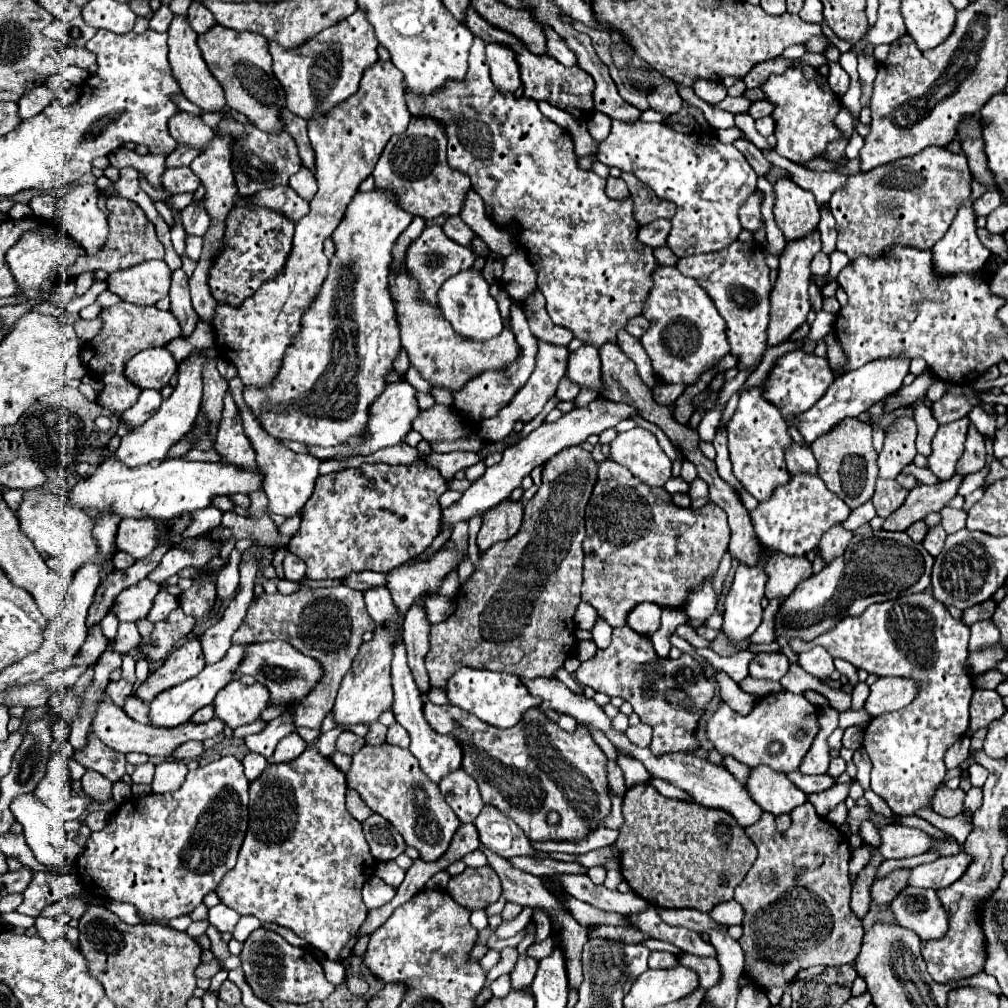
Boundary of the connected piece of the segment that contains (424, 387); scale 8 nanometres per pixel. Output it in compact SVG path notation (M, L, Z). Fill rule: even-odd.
M410 365L408 371L405 373L404 378L408 381L417 391L431 394L433 387L424 380L418 371Z

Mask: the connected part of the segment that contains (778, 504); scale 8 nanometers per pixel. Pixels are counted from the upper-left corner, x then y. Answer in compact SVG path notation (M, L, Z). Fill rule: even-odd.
M792 475L788 485L778 487L772 499L760 503L750 515L754 531L764 547L786 555L806 555L818 545L822 533L850 515L850 507L834 495L818 475Z

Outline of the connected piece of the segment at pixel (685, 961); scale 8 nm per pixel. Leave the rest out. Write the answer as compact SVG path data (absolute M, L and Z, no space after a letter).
M680 953L678 963L692 969L698 975L702 989L710 989L714 987L714 983L718 983L720 967L718 967L716 957L696 957L690 953Z

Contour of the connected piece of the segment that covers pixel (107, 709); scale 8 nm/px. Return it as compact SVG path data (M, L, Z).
M106 691L100 693L100 701L98 701L98 707L96 707L96 713L92 717L92 723L90 723L90 731L108 747L112 747L114 751L120 751L120 753L132 753L132 751L138 751L138 753L146 753L146 755L160 755L160 757L168 757L178 745L182 745L184 741L190 741L190 739L196 739L196 741L204 741L204 739L210 739L210 737L216 737L222 729L224 729L224 723L220 719L212 719L208 723L202 723L202 725L196 725L192 721L188 723L182 723L174 729L164 729L164 727L150 727L150 725L142 725L142 723L136 723L134 719L130 719L122 707L114 705L112 699L108 697Z

